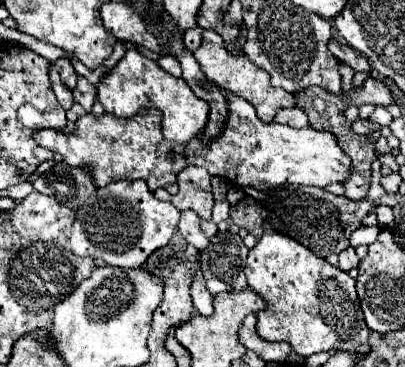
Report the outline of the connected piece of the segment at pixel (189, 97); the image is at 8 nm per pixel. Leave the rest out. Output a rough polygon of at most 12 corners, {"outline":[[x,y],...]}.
{"outline":[[138,49],[96,89],[106,113],[162,111],[162,133],[188,143],[208,103]]}

